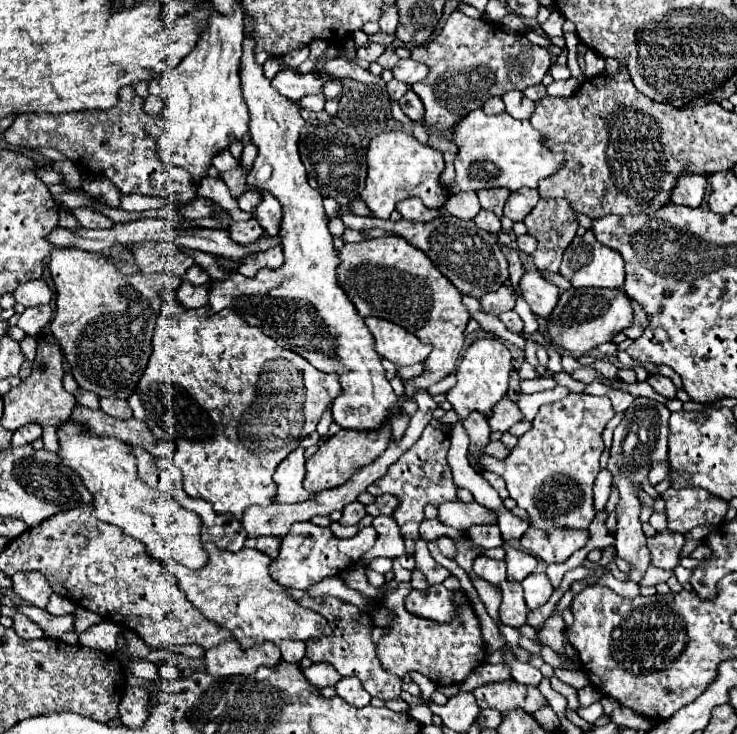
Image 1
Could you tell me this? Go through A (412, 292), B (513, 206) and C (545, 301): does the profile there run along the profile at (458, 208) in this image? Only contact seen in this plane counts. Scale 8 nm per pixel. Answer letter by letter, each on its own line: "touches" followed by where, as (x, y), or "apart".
A: apart
B: apart
C: apart

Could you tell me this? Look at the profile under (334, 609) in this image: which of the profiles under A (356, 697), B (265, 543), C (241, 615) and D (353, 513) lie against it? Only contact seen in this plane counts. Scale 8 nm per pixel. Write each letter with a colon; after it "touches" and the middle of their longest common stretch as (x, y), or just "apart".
A: touches (360, 683)
B: apart
C: touches (323, 617)
D: apart

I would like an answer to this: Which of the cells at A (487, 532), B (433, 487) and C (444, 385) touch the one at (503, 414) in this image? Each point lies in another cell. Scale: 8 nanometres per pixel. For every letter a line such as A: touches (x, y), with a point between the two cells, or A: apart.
A: apart
B: apart
C: apart

